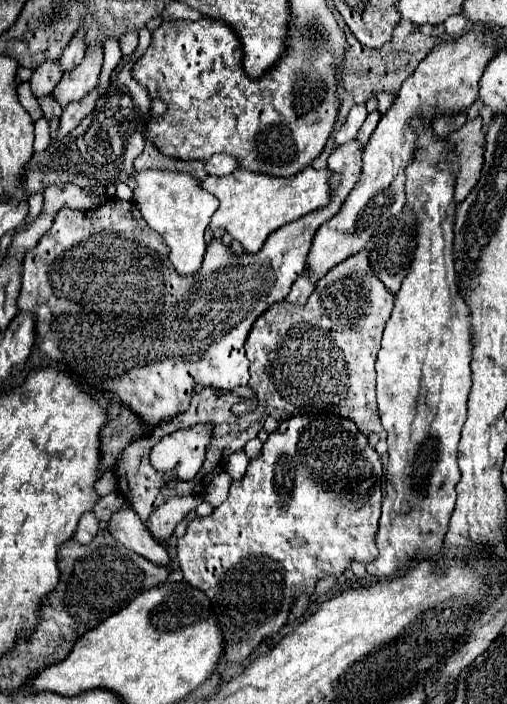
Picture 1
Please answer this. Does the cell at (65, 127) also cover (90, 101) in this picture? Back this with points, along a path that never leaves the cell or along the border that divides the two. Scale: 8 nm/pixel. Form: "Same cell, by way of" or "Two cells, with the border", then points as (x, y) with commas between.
Same cell, by way of (66, 115), (78, 109)

